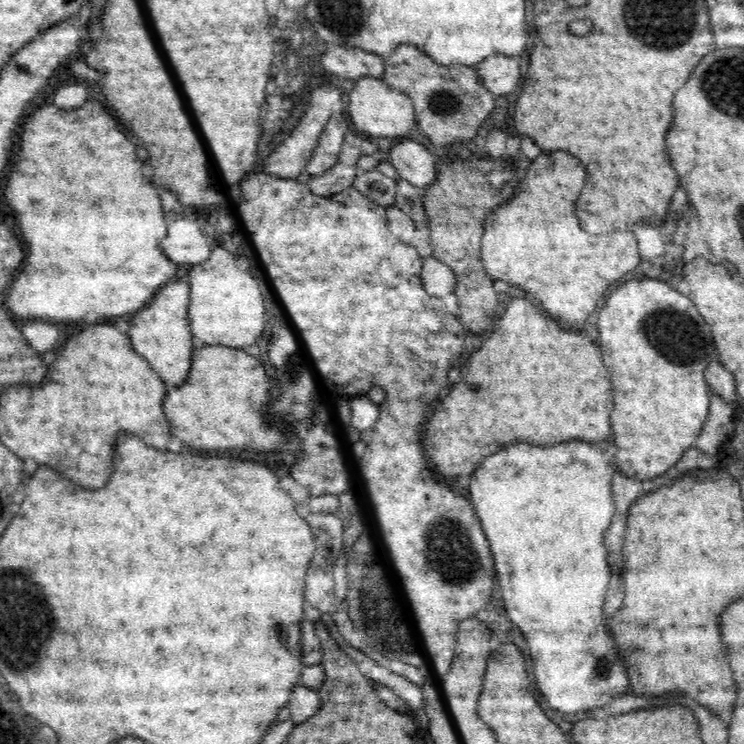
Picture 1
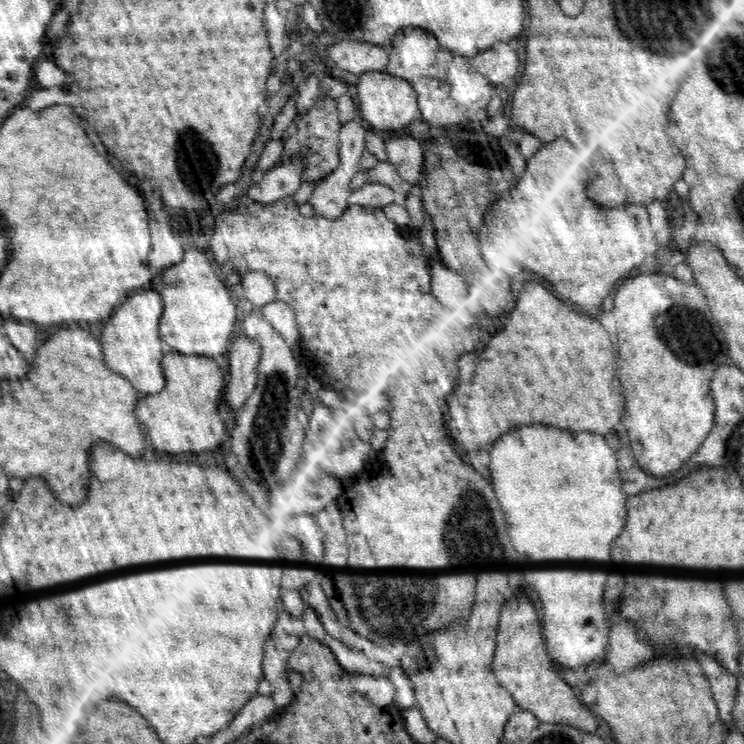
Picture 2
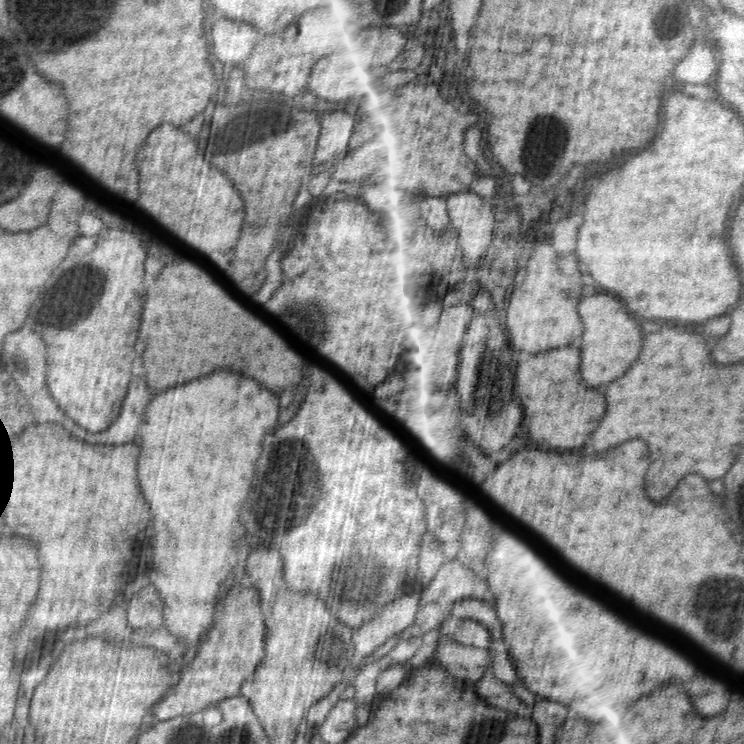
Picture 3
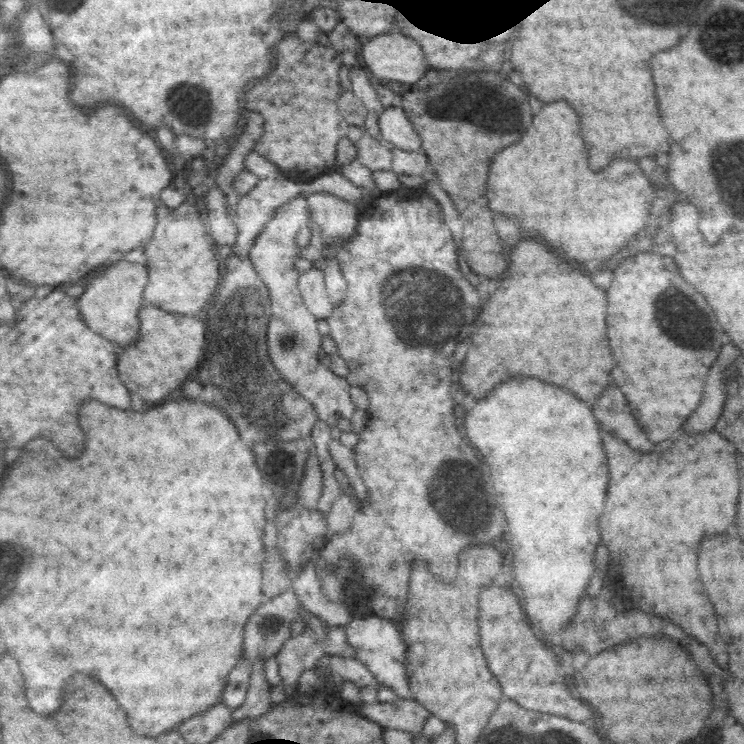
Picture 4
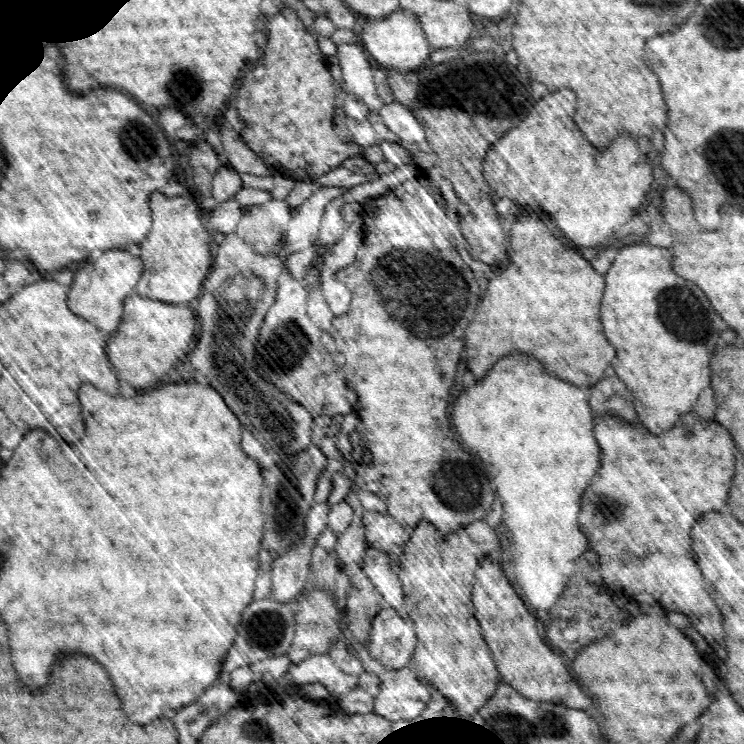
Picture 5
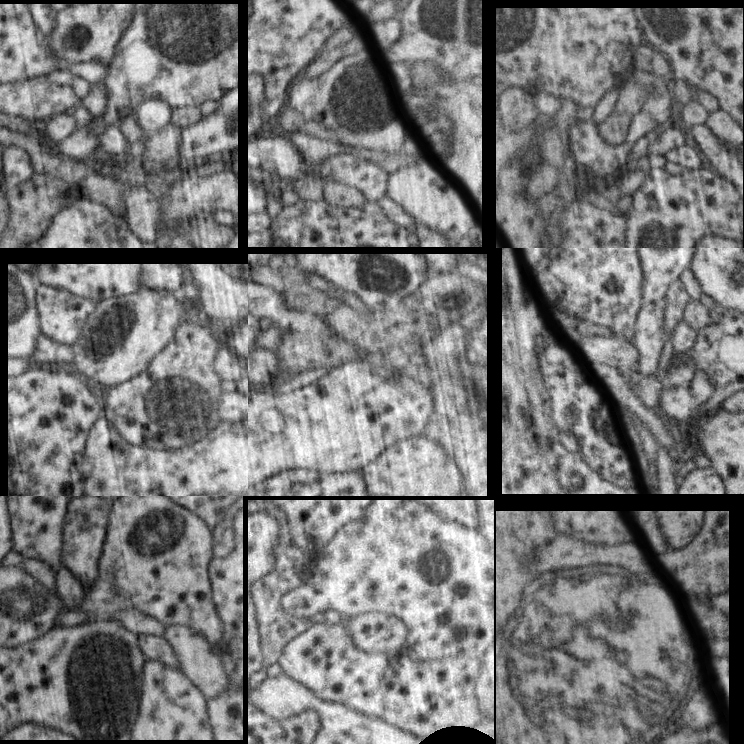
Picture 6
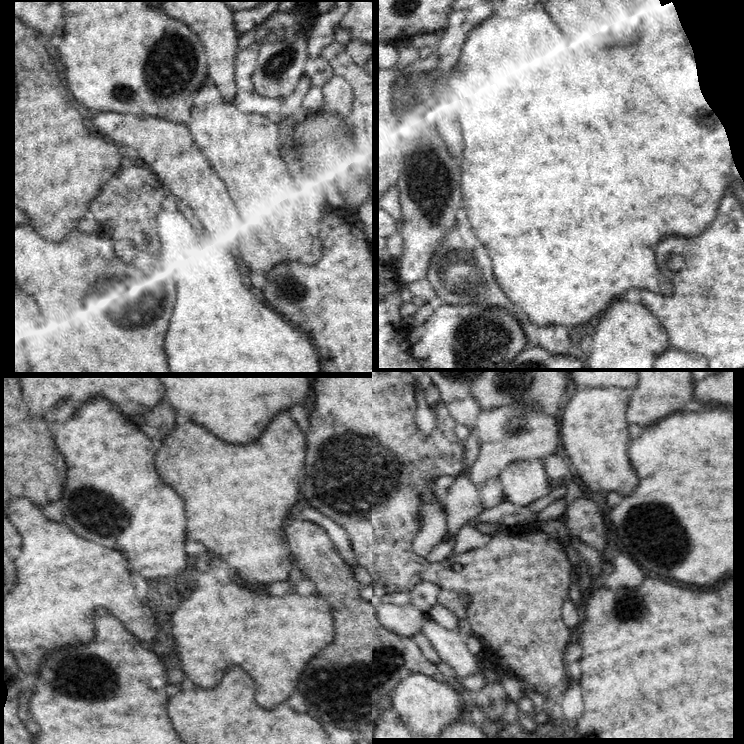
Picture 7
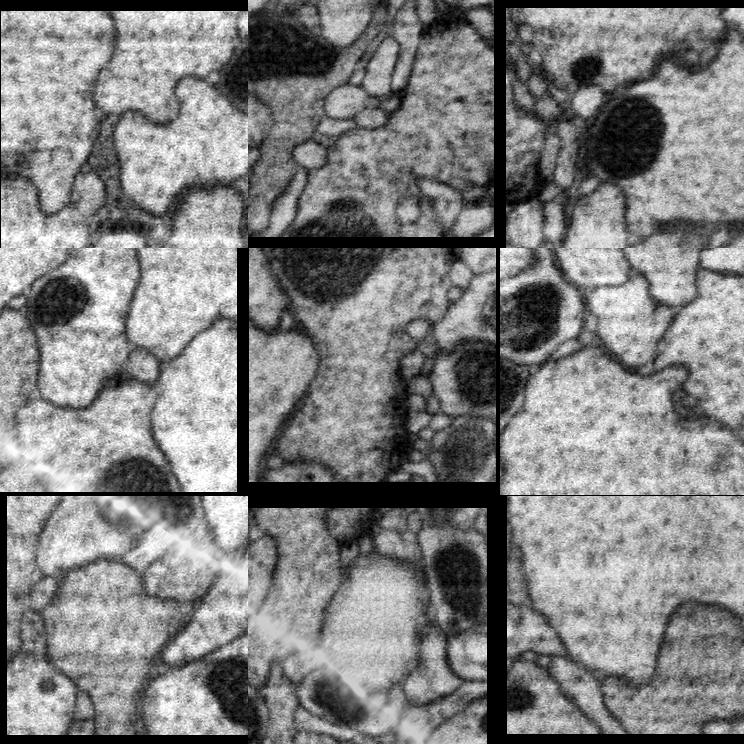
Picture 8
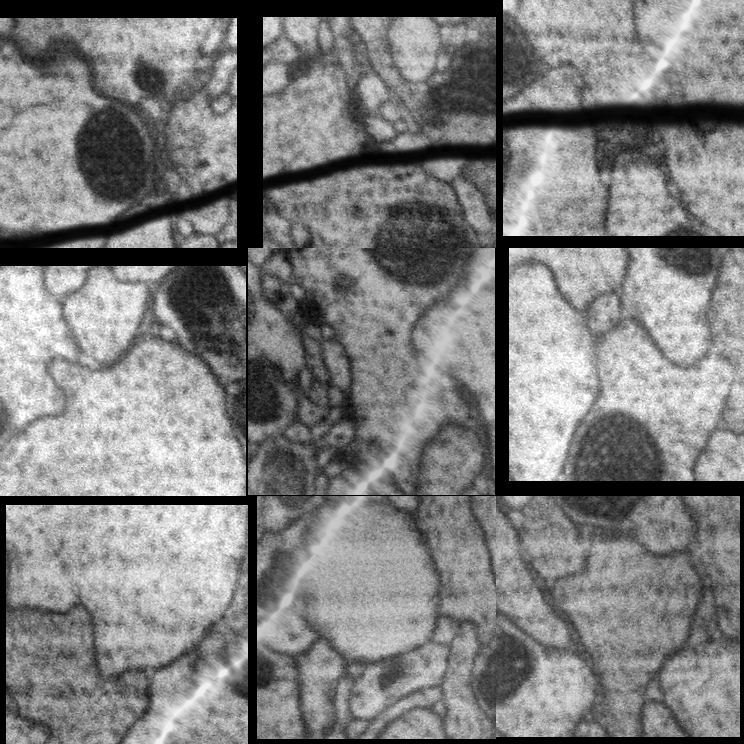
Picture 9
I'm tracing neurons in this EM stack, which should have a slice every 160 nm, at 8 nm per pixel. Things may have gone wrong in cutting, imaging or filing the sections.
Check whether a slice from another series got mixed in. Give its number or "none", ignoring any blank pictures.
6

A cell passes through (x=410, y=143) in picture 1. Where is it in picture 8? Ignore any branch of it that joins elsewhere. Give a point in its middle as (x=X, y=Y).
(x=347, y=101)

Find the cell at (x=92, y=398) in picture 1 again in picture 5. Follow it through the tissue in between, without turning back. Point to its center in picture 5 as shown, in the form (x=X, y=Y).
(x=33, y=354)

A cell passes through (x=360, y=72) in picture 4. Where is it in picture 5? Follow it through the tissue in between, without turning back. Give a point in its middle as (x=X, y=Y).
(x=358, y=76)

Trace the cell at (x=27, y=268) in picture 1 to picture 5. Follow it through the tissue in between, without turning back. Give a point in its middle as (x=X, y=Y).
(x=80, y=174)

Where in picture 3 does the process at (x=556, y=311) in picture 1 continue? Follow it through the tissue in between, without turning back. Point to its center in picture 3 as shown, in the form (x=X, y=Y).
(x=184, y=215)

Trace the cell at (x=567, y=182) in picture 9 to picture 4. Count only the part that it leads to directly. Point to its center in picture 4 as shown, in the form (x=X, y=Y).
(x=548, y=322)

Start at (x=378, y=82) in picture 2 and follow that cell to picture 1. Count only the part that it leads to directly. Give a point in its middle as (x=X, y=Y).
(x=375, y=112)

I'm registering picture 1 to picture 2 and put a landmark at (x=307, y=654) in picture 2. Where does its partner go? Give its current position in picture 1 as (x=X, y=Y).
(x=321, y=663)

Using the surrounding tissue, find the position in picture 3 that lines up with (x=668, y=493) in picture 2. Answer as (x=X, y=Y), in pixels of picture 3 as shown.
(x=87, y=462)

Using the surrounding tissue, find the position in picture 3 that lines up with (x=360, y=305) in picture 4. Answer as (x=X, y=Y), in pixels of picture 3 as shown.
(x=368, y=314)

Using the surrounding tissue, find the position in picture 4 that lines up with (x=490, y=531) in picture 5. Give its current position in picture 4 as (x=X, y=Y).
(x=490, y=531)

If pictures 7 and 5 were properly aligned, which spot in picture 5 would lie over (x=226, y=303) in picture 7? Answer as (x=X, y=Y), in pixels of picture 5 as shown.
(x=520, y=477)

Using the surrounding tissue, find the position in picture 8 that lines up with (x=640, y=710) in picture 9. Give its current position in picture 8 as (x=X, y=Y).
(x=101, y=713)

